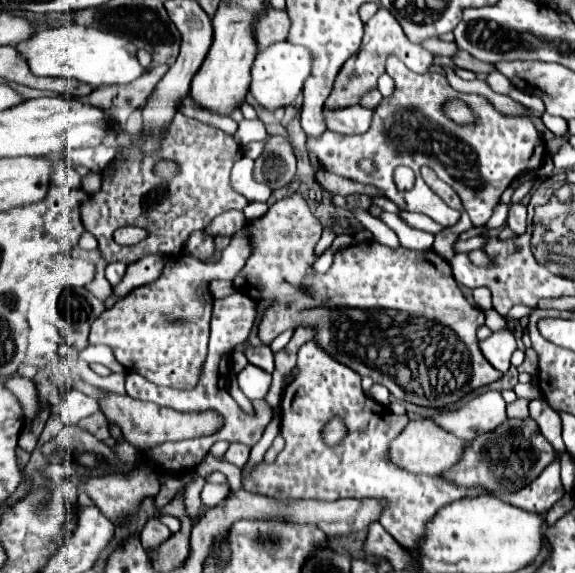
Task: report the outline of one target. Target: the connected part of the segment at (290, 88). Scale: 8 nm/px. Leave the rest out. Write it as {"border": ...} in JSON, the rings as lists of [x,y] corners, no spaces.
{"border":[[[277,42],[265,48],[265,52],[259,52],[253,68],[251,68],[251,94],[257,100],[259,106],[265,110],[275,112],[277,108],[287,108],[295,102],[295,98],[301,94],[303,84],[307,76],[311,74],[311,64],[313,64],[313,54],[309,48],[291,44],[291,42]]]}

